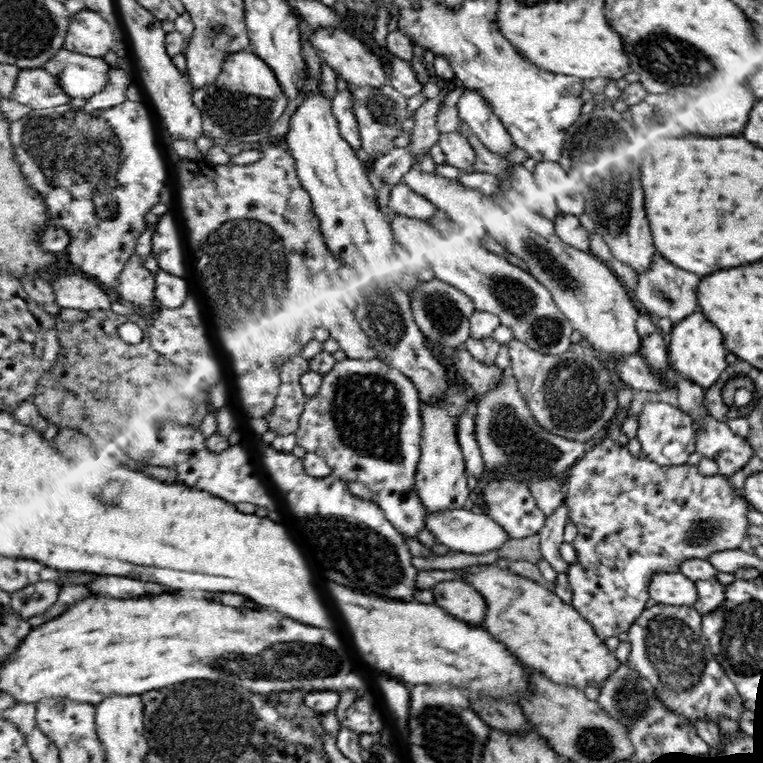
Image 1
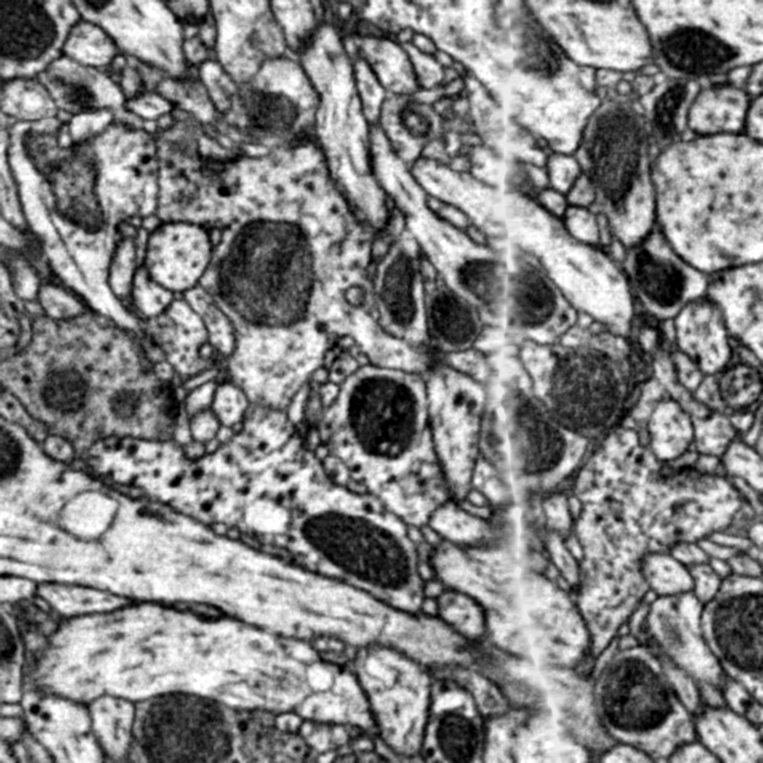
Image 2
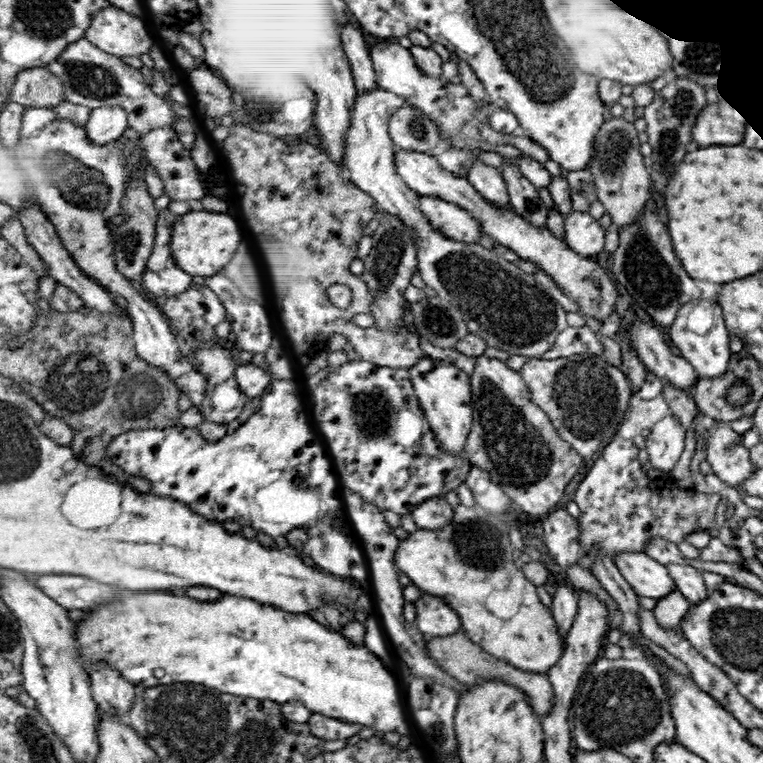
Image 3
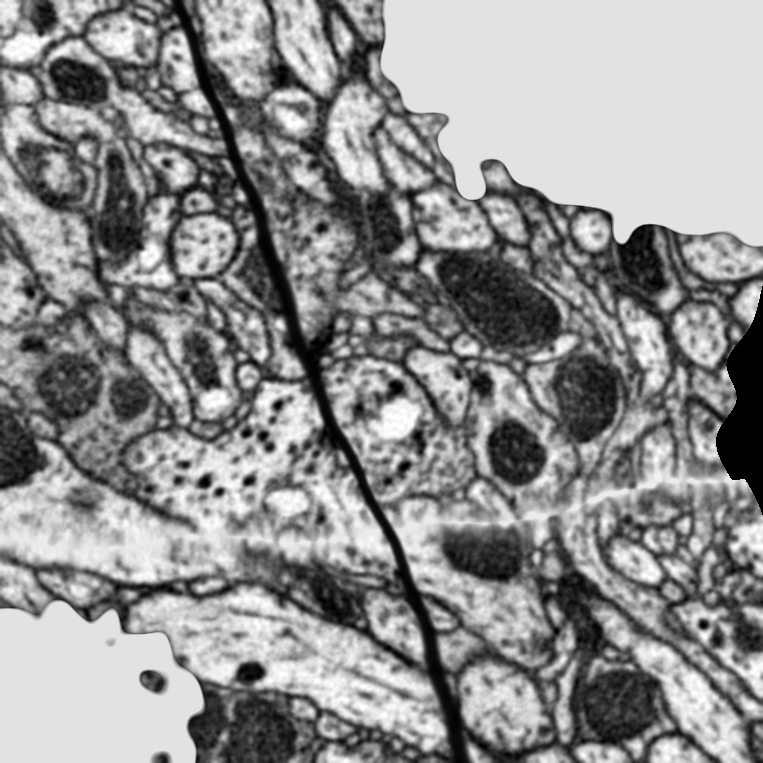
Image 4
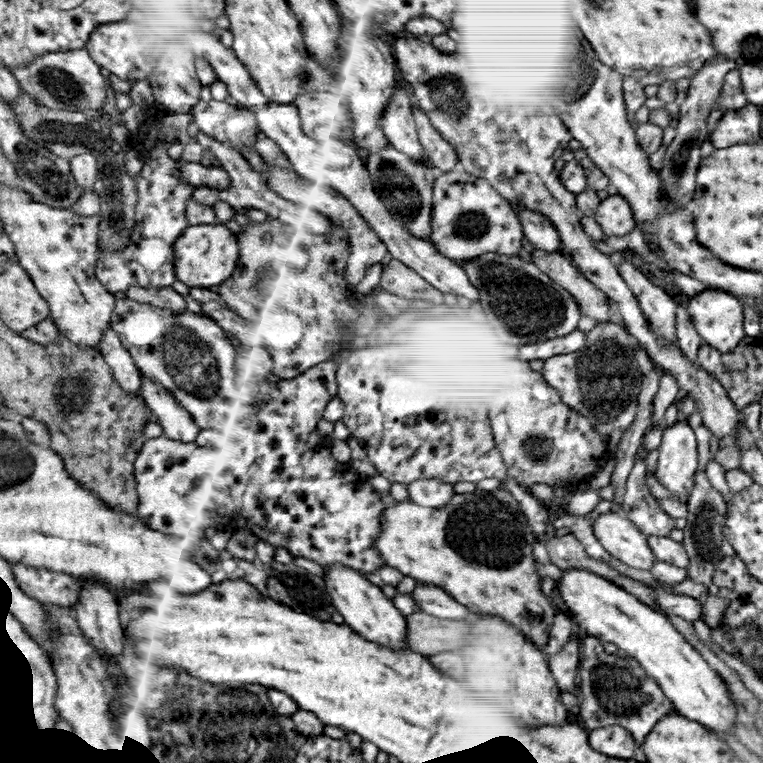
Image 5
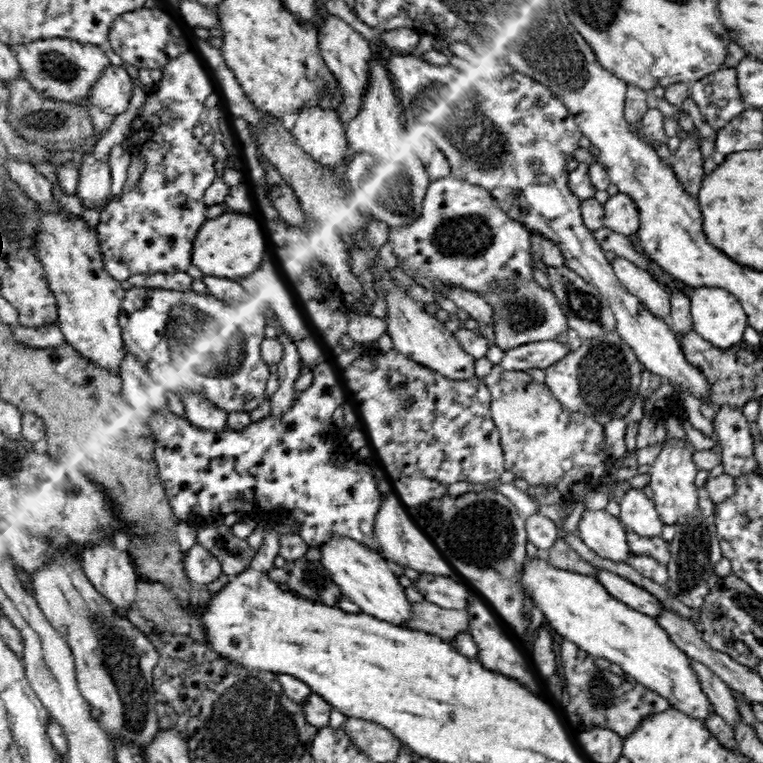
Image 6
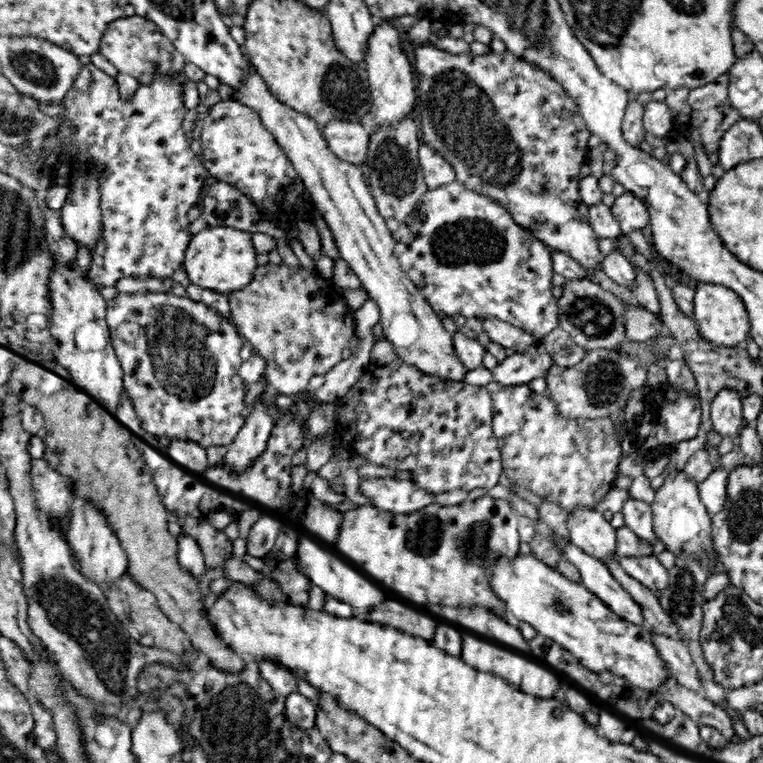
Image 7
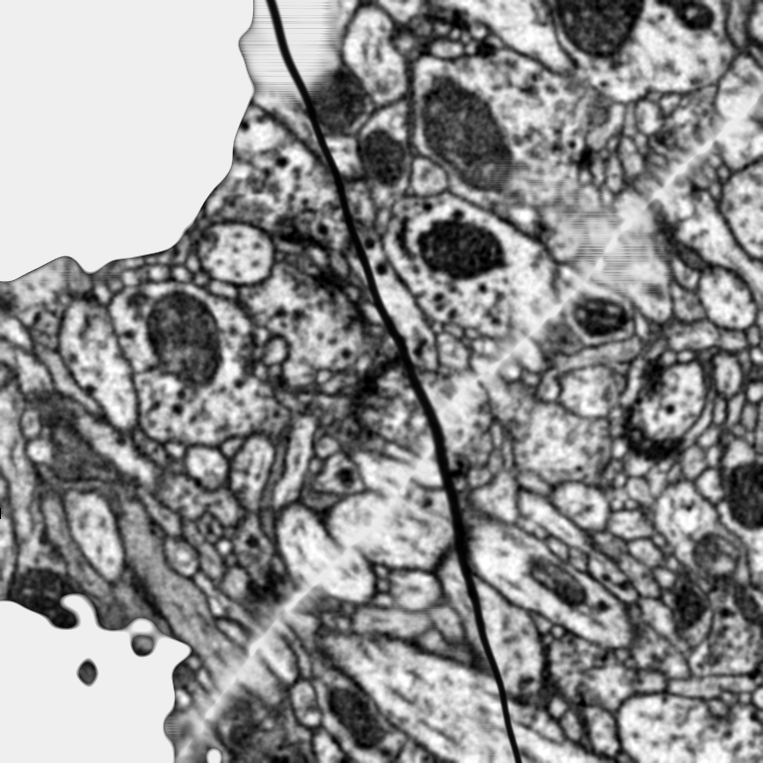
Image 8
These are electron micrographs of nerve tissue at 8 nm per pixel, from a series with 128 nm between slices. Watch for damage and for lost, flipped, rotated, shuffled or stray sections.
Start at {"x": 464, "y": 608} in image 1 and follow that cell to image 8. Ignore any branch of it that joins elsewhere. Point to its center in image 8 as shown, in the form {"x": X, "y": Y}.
{"x": 415, "y": 591}

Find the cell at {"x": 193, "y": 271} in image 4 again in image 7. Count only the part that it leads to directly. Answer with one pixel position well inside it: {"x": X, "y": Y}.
{"x": 223, "y": 259}

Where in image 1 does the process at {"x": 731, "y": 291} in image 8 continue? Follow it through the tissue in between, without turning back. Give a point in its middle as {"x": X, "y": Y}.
{"x": 697, "y": 348}

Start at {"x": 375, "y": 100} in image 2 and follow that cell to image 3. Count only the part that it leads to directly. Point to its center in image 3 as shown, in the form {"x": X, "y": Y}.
{"x": 353, "y": 42}

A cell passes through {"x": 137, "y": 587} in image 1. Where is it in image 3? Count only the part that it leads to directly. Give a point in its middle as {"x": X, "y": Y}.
{"x": 72, "y": 591}

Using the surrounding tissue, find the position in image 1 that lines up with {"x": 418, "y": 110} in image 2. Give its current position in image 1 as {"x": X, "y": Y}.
{"x": 400, "y": 110}

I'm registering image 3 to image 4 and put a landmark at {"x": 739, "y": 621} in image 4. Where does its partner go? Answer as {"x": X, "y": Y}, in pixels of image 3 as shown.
{"x": 734, "y": 621}

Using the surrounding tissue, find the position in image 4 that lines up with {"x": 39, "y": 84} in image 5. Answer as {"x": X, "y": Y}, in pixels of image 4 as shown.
{"x": 45, "y": 74}

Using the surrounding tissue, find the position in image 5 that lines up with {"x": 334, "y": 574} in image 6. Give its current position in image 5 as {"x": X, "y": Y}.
{"x": 316, "y": 582}

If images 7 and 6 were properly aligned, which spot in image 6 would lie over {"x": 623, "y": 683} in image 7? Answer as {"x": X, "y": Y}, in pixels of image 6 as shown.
{"x": 624, "y": 670}

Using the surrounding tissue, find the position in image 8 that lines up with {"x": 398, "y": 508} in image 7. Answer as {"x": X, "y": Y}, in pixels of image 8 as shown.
{"x": 420, "y": 482}

